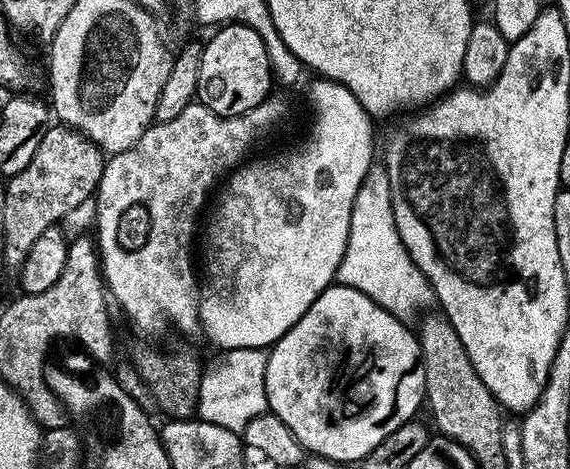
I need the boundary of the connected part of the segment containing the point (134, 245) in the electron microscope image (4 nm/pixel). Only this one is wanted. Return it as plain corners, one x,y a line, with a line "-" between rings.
268,95
257,107
236,117
222,117
204,105
192,103
177,119
155,121
125,151
114,154
104,164
95,202
95,225
99,229
97,252
110,300
123,308
125,316
139,333
151,337
170,325
183,333
200,332
199,299
201,285
195,282
191,248
195,245
195,224
207,196
236,167
252,156
251,148
263,141
287,117
287,105
276,95

